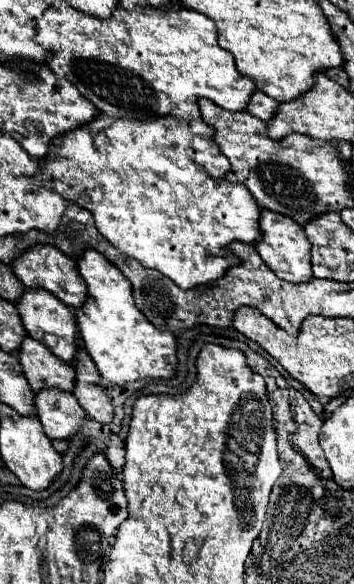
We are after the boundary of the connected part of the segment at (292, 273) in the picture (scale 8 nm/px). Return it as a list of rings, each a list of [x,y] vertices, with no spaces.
[[[262,210],[260,214],[260,228],[264,230],[264,238],[256,244],[256,252],[264,260],[264,264],[280,278],[286,282],[308,282],[314,278],[312,266],[310,266],[310,242],[304,234],[304,228],[290,218],[284,218],[280,214],[272,214],[268,210]]]

